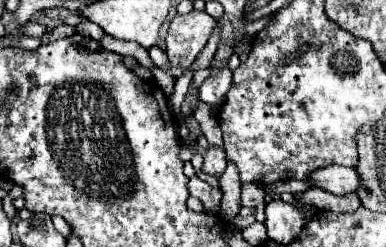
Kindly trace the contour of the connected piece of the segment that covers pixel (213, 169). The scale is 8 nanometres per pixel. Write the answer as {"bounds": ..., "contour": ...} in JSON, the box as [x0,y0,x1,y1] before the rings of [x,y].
{"bounds":[202,146,226,178],"contour":[[[210,146],[210,150],[206,152],[204,156],[204,166],[202,166],[202,172],[204,174],[210,174],[210,176],[216,176],[220,178],[222,172],[226,168],[226,158],[224,158],[224,152],[220,148],[214,148]]]}

